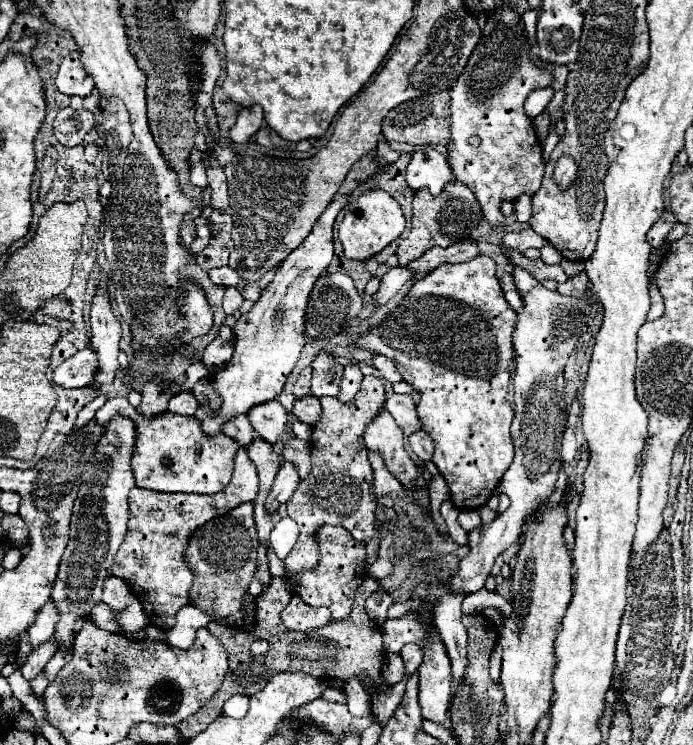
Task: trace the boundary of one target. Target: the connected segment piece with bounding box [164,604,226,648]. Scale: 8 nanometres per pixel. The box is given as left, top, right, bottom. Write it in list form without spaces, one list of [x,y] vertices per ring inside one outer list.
[[[186,604],[186,606],[182,606],[182,610],[178,610],[174,628],[164,630],[166,632],[166,642],[176,646],[176,648],[190,648],[190,644],[194,642],[196,630],[206,626],[212,620],[218,620],[220,624],[226,624],[226,620],[220,620],[216,616],[210,616],[210,614],[194,608],[192,604]]]

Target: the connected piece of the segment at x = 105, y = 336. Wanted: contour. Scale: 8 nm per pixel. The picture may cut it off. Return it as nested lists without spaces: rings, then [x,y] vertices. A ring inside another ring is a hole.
[[[96,290],[90,310],[92,336],[90,348],[98,354],[98,372],[94,374],[94,382],[90,386],[110,384],[118,370],[118,354],[120,354],[120,324],[112,314],[110,298],[104,290]]]

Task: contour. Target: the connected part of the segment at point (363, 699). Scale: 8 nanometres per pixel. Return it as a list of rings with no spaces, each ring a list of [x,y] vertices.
[[[350,678],[344,684],[344,692],[348,696],[348,708],[352,716],[360,716],[360,718],[368,718],[374,722],[374,714],[368,706],[368,692],[360,686],[360,682],[356,678]]]

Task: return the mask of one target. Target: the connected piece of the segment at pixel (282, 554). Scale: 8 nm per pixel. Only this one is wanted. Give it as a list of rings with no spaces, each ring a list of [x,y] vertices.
[[[284,516],[272,530],[270,534],[270,548],[278,554],[278,558],[286,558],[286,554],[294,548],[294,544],[298,542],[300,530],[296,526],[294,520],[290,520],[288,516]]]

